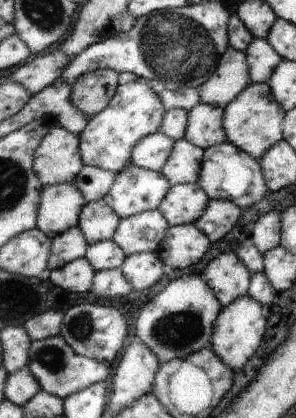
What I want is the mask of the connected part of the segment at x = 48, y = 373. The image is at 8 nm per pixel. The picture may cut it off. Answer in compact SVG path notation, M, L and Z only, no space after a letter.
M62 335L51 339L33 341L30 368L39 378L44 391L64 400L72 395L78 395L79 392L86 391L87 388L94 387L99 382L108 380L112 374L109 363L77 353Z

